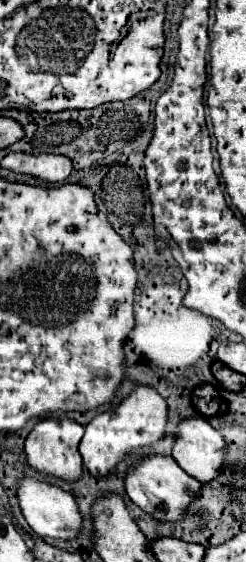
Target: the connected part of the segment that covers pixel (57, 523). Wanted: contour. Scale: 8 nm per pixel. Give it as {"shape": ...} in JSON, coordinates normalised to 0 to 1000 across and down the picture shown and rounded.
{"shape":[[[98,851],[73,865],[73,890],[89,915],[122,940],[171,957],[244,957],[244,961],[301,961],[333,947],[333,915],[293,879],[260,875],[252,868],[203,865],[187,858],[154,858],[130,851]]]}

